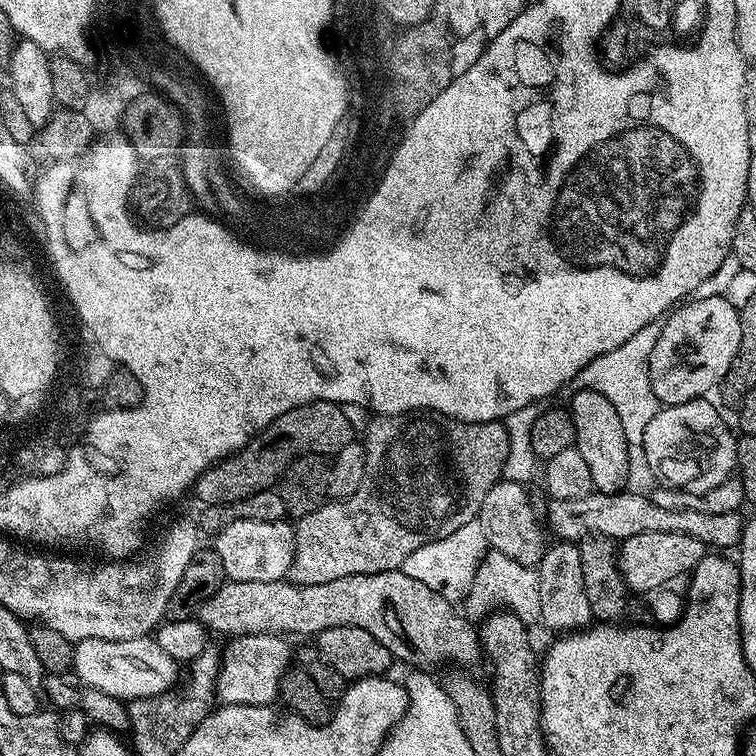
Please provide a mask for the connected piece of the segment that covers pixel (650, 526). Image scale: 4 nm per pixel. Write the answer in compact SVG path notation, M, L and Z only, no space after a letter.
M631 490L619 493L604 493L593 491L582 498L551 499L548 502L546 518L547 529L557 535L559 541L577 543L587 539L589 535L602 536L619 542L634 534L664 532L689 534L698 538L705 547L716 550L728 550L737 547L743 532L744 520L737 512L730 514L706 514L704 511L686 511L671 509L655 504L651 497L634 494Z

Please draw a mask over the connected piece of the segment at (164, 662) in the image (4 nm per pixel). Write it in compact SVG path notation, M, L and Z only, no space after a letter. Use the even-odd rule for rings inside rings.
M142 636L138 638L132 638L129 641L103 641L101 638L86 638L85 641L78 641L74 644L72 649L72 666L71 671L74 673L77 680L81 680L86 688L93 688L94 690L102 690L102 694L110 694L114 698L129 702L136 699L150 699L152 697L163 697L168 694L168 691L172 688L172 683L176 680L176 668L178 668L178 661L174 658L170 658L170 654L166 654L160 646L155 642L155 639L148 636Z

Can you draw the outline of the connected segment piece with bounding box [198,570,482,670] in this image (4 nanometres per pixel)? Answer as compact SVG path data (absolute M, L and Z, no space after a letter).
M397 570L394 572L379 572L378 574L354 574L346 578L334 578L334 582L322 582L321 584L293 584L287 579L275 580L274 582L238 582L237 580L228 580L215 594L202 602L198 619L209 633L221 632L224 638L235 638L238 636L253 636L254 634L274 634L275 636L283 636L285 638L293 638L292 636L309 636L315 637L321 632L330 630L334 626L358 626L362 630L366 630L366 634L374 634L374 638L378 638L378 642L382 642L382 646L386 646L386 650L392 656L393 661L404 664L413 664L411 667L416 670L434 670L439 664L448 664L444 666L464 666L460 664L480 664L482 653L480 650L480 637L477 629L451 603L441 597L428 586L424 586L422 582L418 582L415 578L410 578L409 574Z

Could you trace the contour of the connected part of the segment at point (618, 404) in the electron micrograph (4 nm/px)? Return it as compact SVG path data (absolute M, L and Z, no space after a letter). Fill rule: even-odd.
M659 323L642 326L642 330L634 334L634 338L626 338L622 346L614 346L614 350L582 366L574 381L577 389L589 388L609 400L610 406L614 406L614 411L618 413L618 419L622 422L622 434L626 434L626 442L629 446L643 445L646 426L650 426L654 414L658 414L662 407L650 386L648 373L648 359L654 350L654 342L658 342L659 333Z

